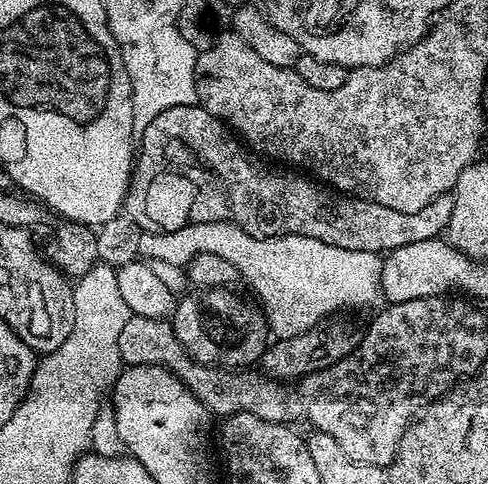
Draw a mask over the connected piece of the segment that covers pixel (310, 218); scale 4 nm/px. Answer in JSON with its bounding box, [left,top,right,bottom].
[124,104,455,255]

